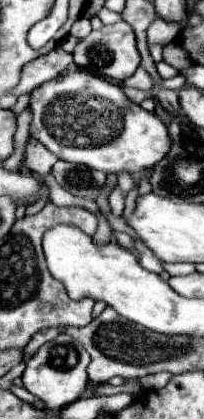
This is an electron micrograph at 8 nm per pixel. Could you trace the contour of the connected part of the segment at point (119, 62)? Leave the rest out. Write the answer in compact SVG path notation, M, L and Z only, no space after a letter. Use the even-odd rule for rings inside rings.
M118 21L114 25L104 25L98 31L92 31L88 37L80 39L74 49L74 63L92 75L110 77L114 81L124 81L134 75L136 67L140 65L140 53L136 49L136 37L132 27L126 21Z

